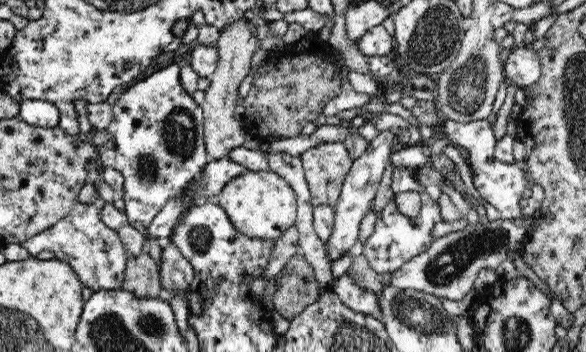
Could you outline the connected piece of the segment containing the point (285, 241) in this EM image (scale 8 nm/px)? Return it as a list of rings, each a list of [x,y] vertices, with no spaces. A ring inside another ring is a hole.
[[[296,224],[291,225],[289,229],[285,229],[277,240],[274,240],[274,248],[271,252],[271,259],[263,271],[264,278],[269,281],[273,275],[278,275],[287,265],[287,262],[295,254],[299,253],[298,245],[299,230]]]

